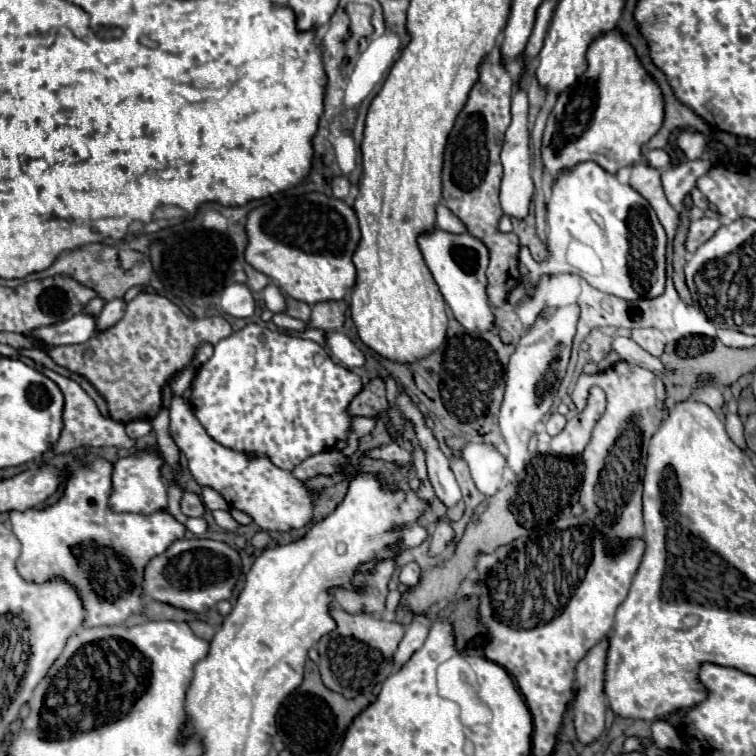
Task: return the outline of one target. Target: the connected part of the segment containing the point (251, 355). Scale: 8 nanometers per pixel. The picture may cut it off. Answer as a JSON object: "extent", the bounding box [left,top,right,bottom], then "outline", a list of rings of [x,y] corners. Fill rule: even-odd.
{"extent":[190,324,362,470],"outline":[[[248,324],[240,332],[220,340],[214,346],[214,356],[198,368],[190,404],[204,430],[218,444],[252,458],[270,458],[282,470],[294,470],[306,458],[328,452],[336,442],[346,440],[352,418],[346,406],[360,390],[362,378],[336,364],[324,346],[298,336],[272,332],[266,326]]]}

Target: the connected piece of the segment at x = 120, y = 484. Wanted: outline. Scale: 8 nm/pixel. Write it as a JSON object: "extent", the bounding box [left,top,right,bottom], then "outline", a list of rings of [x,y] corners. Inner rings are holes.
{"extent":[108,450,168,514],"outline":[[[142,450],[126,458],[120,458],[114,464],[114,474],[112,474],[112,494],[108,500],[110,510],[116,514],[124,514],[124,512],[152,514],[164,510],[168,496],[166,496],[166,482],[162,480],[162,472],[160,472],[162,466],[164,466],[164,458],[152,450]]]}

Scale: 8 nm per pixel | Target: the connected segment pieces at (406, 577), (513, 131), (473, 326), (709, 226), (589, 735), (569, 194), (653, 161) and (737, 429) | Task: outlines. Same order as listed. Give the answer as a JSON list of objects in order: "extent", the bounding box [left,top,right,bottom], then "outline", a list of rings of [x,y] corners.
[{"extent":[400,562,420,586],"outline":[[[408,562],[402,570],[400,570],[400,582],[406,586],[416,586],[420,580],[420,566],[416,562]]]},{"extent":[500,54,534,218],"outline":[[[524,54],[518,56],[518,64],[522,74],[518,76],[518,84],[512,92],[512,124],[506,130],[506,140],[502,148],[502,164],[504,164],[504,178],[500,190],[500,204],[504,214],[512,218],[524,218],[528,214],[528,206],[534,194],[534,184],[530,178],[530,132],[528,132],[528,98],[526,98],[526,78],[530,74],[528,66],[524,64]]]},{"extent":[418,228,494,332],"outline":[[[440,228],[422,232],[418,236],[418,246],[424,260],[444,296],[452,308],[456,320],[470,332],[486,332],[494,326],[494,314],[486,296],[486,268],[488,268],[488,248],[470,234],[452,234]]]},{"extent":[686,218,720,252],"outline":[[[700,218],[694,220],[690,224],[690,232],[688,232],[688,240],[686,240],[686,250],[688,252],[696,252],[698,246],[702,246],[706,240],[710,240],[714,236],[714,232],[720,228],[720,220],[718,218]]]},{"extent":[572,638,608,746],"outline":[[[604,638],[600,644],[596,644],[586,658],[576,668],[576,696],[572,702],[574,710],[574,728],[576,728],[576,740],[582,746],[588,746],[600,738],[604,732],[604,718],[606,718],[606,696],[604,696],[604,664],[606,664],[606,650],[608,640]]]},{"extent":[520,162,666,300],"outline":[[[582,162],[582,164],[578,164],[578,166],[572,168],[570,172],[562,174],[562,176],[556,180],[556,184],[552,186],[552,198],[550,198],[550,202],[548,202],[548,242],[546,242],[546,246],[548,246],[548,254],[546,254],[546,258],[540,260],[540,262],[538,262],[538,260],[532,260],[530,256],[526,258],[526,254],[522,254],[522,250],[520,250],[520,262],[522,262],[524,268],[528,270],[526,276],[524,276],[524,280],[522,280],[522,284],[524,284],[526,290],[538,288],[542,276],[576,274],[576,276],[584,278],[584,280],[586,280],[590,286],[594,286],[596,290],[606,292],[606,294],[612,294],[612,296],[618,296],[618,298],[622,298],[622,300],[656,298],[656,296],[662,296],[662,294],[664,294],[664,284],[666,284],[666,232],[664,232],[662,224],[658,222],[656,212],[652,210],[652,206],[650,206],[638,192],[634,192],[634,190],[632,190],[630,186],[626,186],[626,184],[620,184],[614,174],[608,174],[608,172],[602,170],[596,162]]]},{"extent":[646,150,670,168],"outline":[[[650,150],[646,156],[646,162],[654,168],[668,168],[670,166],[670,156],[664,150]]]},{"extent":[726,412,746,450],"outline":[[[730,412],[726,414],[726,432],[728,432],[728,436],[732,438],[732,442],[734,442],[738,448],[746,450],[744,430],[742,430],[742,420],[740,420],[738,414],[730,414]]]}]

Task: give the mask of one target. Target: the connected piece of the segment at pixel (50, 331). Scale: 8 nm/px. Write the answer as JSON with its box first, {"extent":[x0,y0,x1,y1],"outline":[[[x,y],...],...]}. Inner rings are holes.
{"extent":[34,314,96,346],"outline":[[[76,314],[70,320],[64,320],[60,324],[38,328],[34,330],[34,336],[42,338],[46,344],[58,346],[58,344],[80,344],[86,342],[96,334],[96,316],[94,314]]]}

